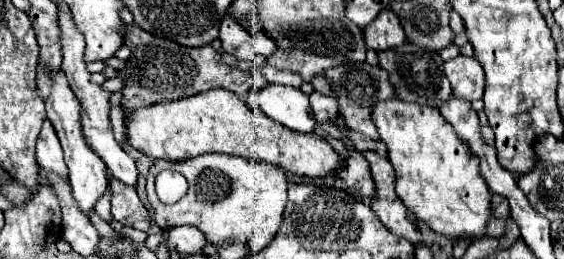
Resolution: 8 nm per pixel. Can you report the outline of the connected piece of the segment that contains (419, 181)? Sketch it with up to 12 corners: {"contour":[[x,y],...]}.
{"contour":[[429,105],[371,119],[405,207],[447,237],[483,237],[479,161]]}

